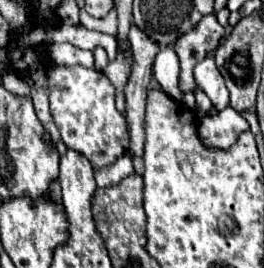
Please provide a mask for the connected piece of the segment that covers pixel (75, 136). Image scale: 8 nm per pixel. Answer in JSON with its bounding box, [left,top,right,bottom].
[44,63,130,169]

